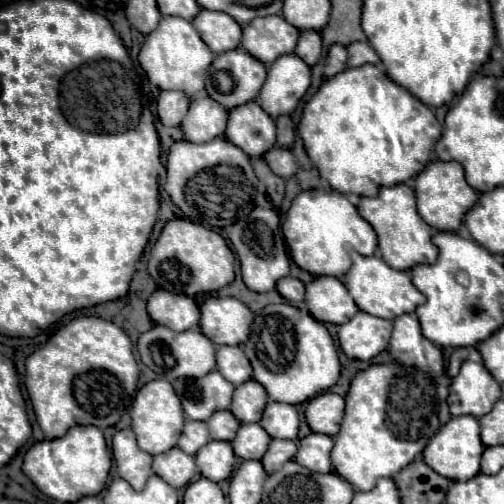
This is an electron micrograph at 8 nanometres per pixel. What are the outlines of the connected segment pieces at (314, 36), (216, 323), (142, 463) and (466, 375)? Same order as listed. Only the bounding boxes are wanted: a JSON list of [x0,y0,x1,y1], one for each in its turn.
[[296,31,322,65],[200,297,252,345],[112,429,152,491],[448,361,502,415]]

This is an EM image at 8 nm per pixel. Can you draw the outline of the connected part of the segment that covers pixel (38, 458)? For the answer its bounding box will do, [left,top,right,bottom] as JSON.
[24,425,112,503]

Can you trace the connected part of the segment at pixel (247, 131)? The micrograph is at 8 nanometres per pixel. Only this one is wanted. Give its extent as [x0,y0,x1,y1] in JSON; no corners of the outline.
[226,101,276,157]

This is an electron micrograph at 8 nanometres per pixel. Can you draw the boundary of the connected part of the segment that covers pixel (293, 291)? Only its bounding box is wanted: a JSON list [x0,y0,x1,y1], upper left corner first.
[276,277,304,303]

